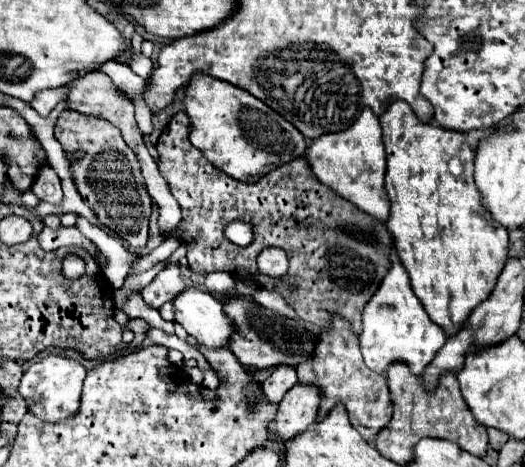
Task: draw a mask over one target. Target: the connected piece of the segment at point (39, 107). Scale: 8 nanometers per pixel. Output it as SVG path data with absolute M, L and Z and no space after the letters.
M67 83L65 87L57 87L57 89L49 89L49 91L41 91L35 95L35 99L31 101L31 107L41 115L41 117L49 117L49 113L55 109L55 105L65 99L65 91L69 91L69 87L73 87L73 83Z

